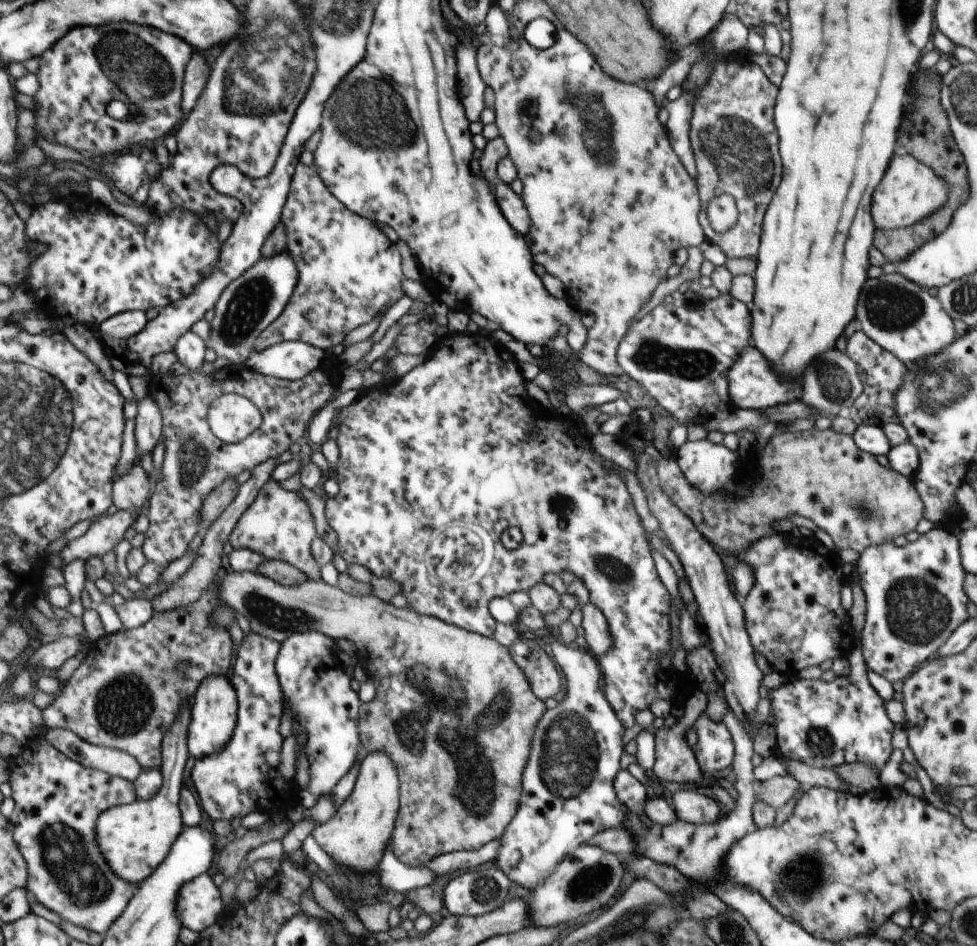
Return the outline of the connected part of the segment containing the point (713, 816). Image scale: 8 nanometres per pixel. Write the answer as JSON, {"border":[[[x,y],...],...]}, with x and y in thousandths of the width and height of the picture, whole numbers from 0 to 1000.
{"border":[[[721,834],[692,837],[687,854],[696,867],[710,871],[731,870],[737,863],[733,844]]]}

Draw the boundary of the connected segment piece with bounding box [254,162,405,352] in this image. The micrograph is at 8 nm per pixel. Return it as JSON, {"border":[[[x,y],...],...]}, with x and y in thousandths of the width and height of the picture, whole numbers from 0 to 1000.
{"border":[[[305,171],[287,235],[291,237],[289,242],[292,242],[294,252],[293,266],[304,282],[306,292],[289,332],[264,355],[261,371],[270,371],[290,360],[308,360],[334,371],[351,363],[360,349],[380,340],[388,329],[399,327],[415,312],[411,305],[415,292],[406,258],[399,256],[385,236],[355,222],[335,201],[321,178]]]}

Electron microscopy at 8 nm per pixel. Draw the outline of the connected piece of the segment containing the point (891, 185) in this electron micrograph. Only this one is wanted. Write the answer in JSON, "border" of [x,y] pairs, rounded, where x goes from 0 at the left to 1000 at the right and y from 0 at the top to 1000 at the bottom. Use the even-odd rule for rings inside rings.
{"border":[[[925,163],[925,165],[917,164],[913,167],[913,171],[911,171],[903,192],[901,192],[901,197],[895,201],[895,207],[893,207],[893,230],[895,230],[897,242],[925,242],[942,236],[946,230],[953,227],[961,227],[959,223],[962,223],[970,211],[971,196],[962,185],[958,185],[958,182],[953,177],[947,175],[946,172],[941,171],[931,163]]]}

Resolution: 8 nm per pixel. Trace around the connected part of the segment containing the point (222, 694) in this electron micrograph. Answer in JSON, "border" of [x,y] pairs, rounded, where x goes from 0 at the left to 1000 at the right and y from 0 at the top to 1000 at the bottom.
{"border":[[[212,716],[199,734],[194,744],[194,764],[191,771],[192,798],[201,803],[227,796],[235,786],[243,771],[243,732],[229,716]]]}

